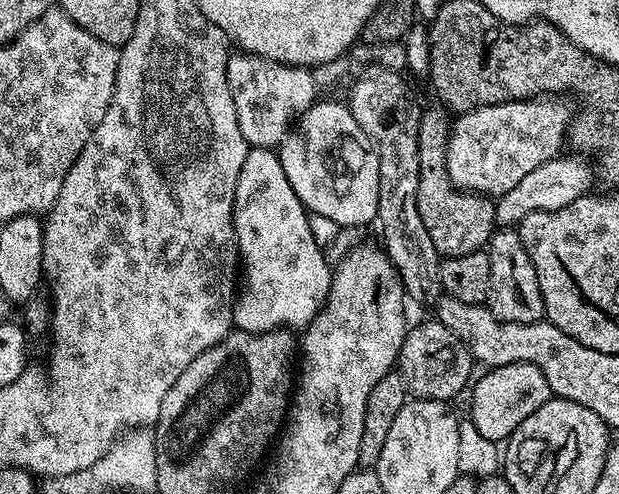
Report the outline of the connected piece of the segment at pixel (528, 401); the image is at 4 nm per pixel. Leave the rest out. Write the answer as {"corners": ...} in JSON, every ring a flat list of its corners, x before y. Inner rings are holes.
{"corners":[[514,363,492,367,482,372,484,375,474,380,471,391,471,413,469,420,477,427,482,437,494,441,506,441,511,434,541,405,553,398,549,381,545,381,545,373,537,369,537,365,528,363],[479,379,479,380,478,380],[475,387,475,388,474,388]]}

